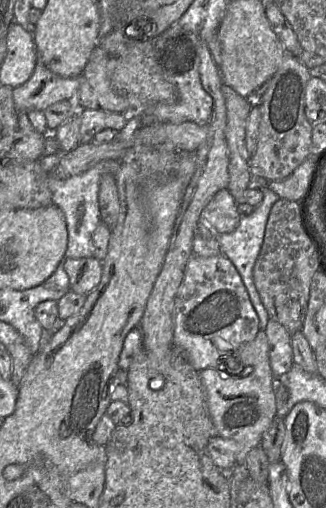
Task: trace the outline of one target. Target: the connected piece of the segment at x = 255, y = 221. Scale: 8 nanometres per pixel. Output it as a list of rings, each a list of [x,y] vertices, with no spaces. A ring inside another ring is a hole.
[[[253,177],[249,188],[259,188],[263,192],[262,203],[256,207],[251,215],[241,218],[238,226],[234,231],[218,235],[218,240],[220,243],[221,254],[226,256],[234,264],[243,280],[243,283],[248,291],[251,303],[255,311],[257,312],[260,322],[260,329],[265,330],[270,317],[256,289],[253,278],[253,270],[264,241],[265,228],[269,213],[272,206],[276,201],[278,201],[280,197],[265,185],[256,183]]]

